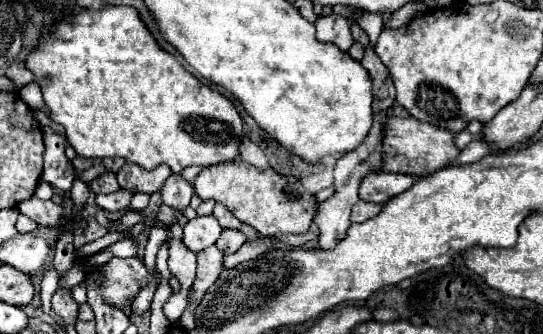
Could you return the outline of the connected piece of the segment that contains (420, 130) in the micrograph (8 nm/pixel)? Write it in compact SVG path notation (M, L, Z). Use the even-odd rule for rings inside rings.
M392 116L386 122L386 130L384 130L384 172L410 174L412 178L414 176L420 178L420 176L426 176L426 174L440 170L448 162L454 162L458 154L460 154L460 148L454 142L454 134L444 130L444 128L436 128L434 124L420 122L412 116L410 118Z

